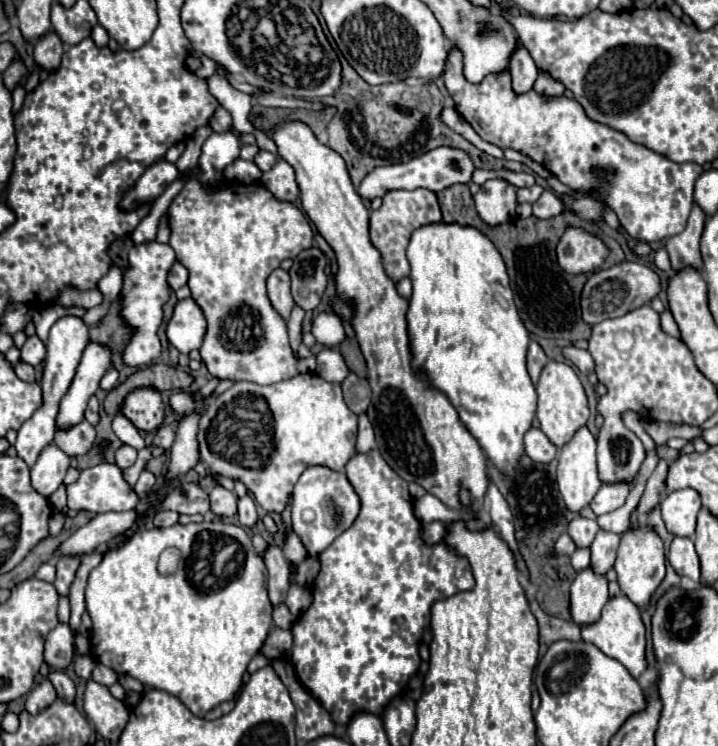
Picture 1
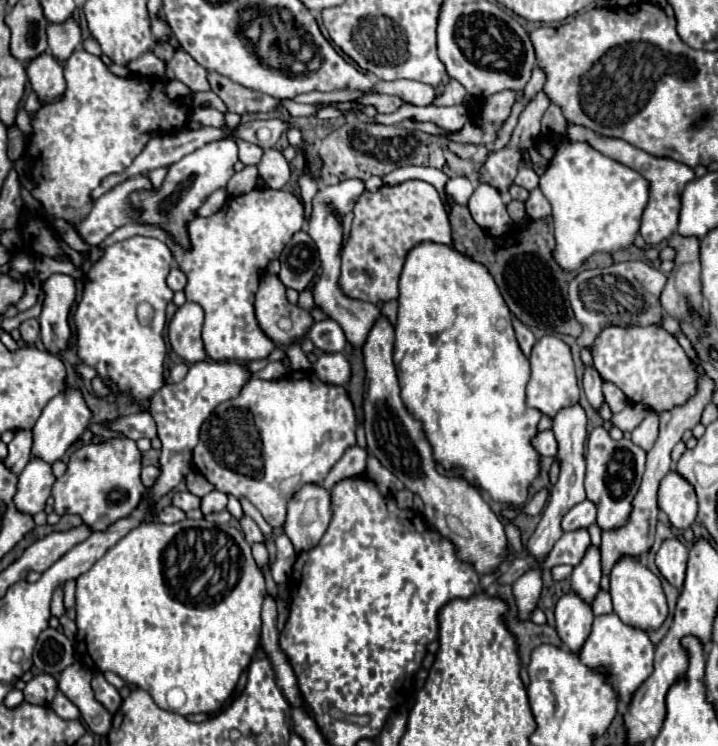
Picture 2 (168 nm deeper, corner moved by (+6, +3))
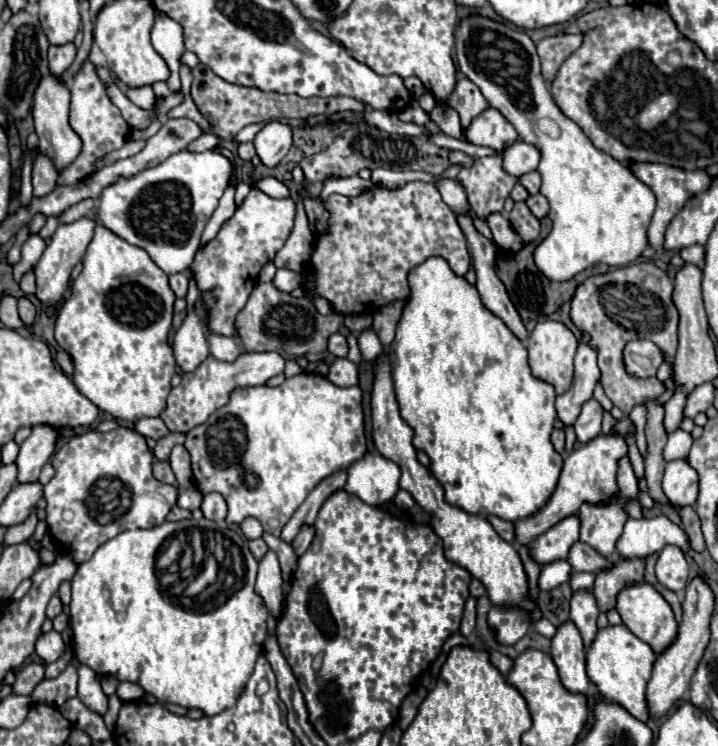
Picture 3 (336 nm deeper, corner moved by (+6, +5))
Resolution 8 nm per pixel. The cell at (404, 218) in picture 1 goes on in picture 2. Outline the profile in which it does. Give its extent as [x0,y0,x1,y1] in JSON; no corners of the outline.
[341,180,451,304]

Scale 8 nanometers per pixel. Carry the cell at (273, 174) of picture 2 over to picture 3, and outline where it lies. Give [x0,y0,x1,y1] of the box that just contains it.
[253,120,291,168]

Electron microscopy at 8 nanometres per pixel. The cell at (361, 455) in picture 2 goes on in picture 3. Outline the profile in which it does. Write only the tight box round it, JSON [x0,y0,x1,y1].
[281,472,345,542]

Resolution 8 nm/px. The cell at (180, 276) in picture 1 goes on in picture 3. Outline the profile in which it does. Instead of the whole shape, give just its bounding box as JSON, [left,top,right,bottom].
[169,274,187,298]

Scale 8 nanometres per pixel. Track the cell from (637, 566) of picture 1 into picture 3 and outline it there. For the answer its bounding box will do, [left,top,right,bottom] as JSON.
[617,582,677,654]

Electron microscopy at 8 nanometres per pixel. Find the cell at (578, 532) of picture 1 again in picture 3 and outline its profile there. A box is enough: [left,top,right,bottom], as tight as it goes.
[567,542,613,574]

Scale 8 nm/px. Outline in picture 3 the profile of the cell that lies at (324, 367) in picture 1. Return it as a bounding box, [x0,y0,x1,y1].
[327,358,357,386]

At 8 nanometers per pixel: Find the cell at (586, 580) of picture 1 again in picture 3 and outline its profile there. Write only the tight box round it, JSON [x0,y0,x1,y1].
[551,620,591,694]

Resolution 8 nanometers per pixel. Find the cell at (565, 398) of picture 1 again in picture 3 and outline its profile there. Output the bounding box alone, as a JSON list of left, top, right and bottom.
[527,320,577,392]

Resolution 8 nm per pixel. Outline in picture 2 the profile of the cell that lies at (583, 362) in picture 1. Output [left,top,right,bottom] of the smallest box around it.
[583,366,603,410]

